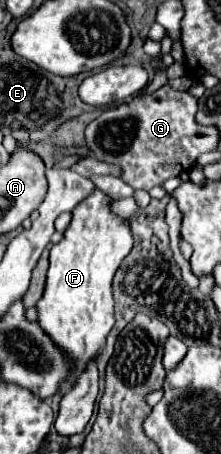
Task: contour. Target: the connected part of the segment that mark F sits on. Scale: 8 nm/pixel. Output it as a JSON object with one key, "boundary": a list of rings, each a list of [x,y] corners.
{"boundary":[[[94,191],[88,199],[84,199],[74,211],[72,211],[72,223],[64,233],[64,239],[50,249],[50,269],[46,277],[46,287],[42,297],[36,303],[38,311],[38,325],[46,335],[50,335],[52,343],[70,359],[72,375],[78,375],[86,369],[90,361],[94,361],[106,343],[106,335],[114,327],[114,297],[112,297],[112,279],[118,271],[122,259],[132,249],[132,233],[130,227],[124,225],[124,219],[116,217],[110,211],[110,197],[106,197],[102,191]]]}

